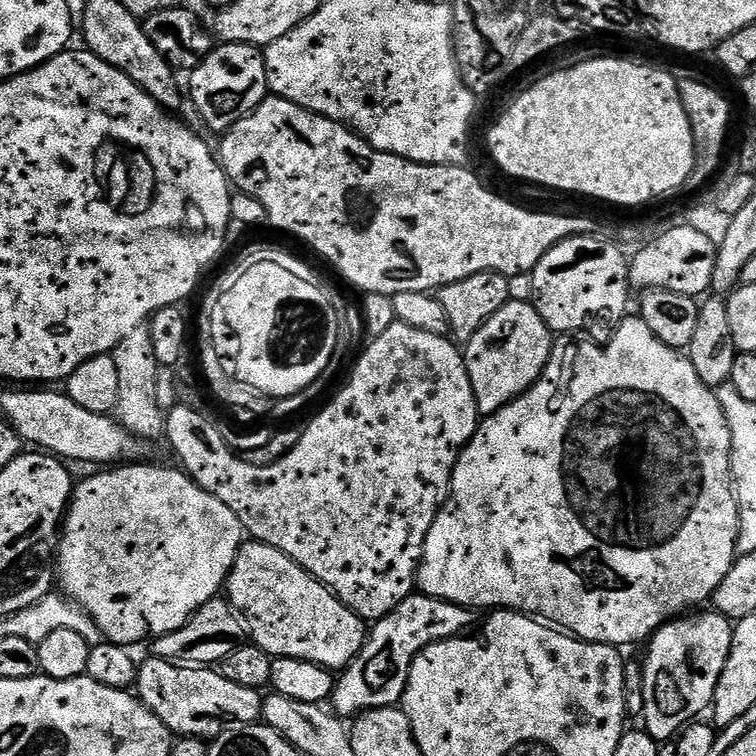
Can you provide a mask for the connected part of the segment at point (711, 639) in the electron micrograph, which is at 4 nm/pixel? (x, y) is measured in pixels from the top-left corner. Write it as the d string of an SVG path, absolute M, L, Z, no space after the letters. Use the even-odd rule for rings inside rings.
M704 610L699 614L685 614L675 620L663 624L657 632L652 633L647 641L648 653L642 656L644 666L644 702L642 715L645 731L664 744L679 735L698 714L711 709L714 690L718 686L718 678L722 678L722 670L726 666L726 658L732 649L733 621L721 612Z

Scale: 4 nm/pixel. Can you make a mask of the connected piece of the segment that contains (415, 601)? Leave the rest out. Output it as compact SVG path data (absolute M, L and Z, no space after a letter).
M413 594L407 596L393 612L371 625L368 639L354 662L339 673L336 689L332 691L331 707L341 718L355 718L371 708L391 708L404 699L406 682L414 658L431 644L454 640L461 635L460 628L472 624L473 609L433 596Z

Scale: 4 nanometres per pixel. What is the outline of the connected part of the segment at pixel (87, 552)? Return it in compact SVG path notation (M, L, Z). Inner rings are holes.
M128 462L123 466L113 467L111 470L100 470L97 476L88 476L84 481L75 485L72 499L62 525L60 547L58 549L58 584L64 587L67 599L77 603L87 612L88 616L98 626L98 630L110 644L133 646L151 641L157 636L165 636L178 630L191 616L206 602L217 599L222 589L227 585L228 575L234 566L234 558L238 554L241 544L245 543L246 533L238 522L234 510L230 506L218 502L214 494L206 494L188 477L188 473L179 467L159 468L149 462Z

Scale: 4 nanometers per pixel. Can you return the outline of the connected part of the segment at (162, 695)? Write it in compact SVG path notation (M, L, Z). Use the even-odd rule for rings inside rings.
M148 658L139 665L135 695L177 737L194 736L211 742L223 732L246 724L255 724L264 715L261 693L250 686L230 682L219 670L208 666L185 666L168 660Z

